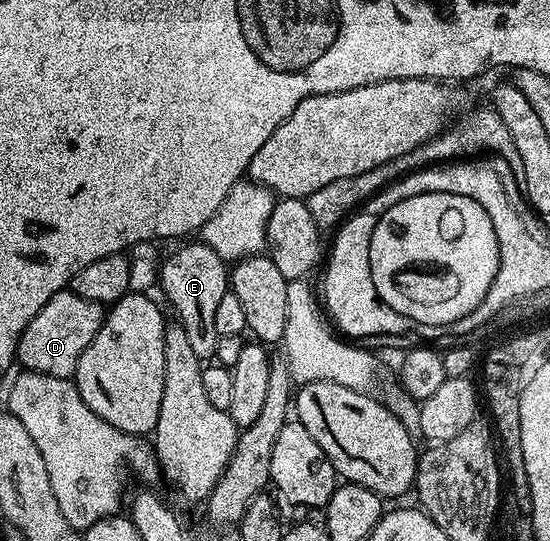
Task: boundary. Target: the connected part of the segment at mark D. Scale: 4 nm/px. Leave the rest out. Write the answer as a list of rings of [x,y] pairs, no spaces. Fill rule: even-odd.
[[[69,289],[56,293],[48,305],[44,305],[44,309],[40,309],[40,313],[28,321],[18,342],[17,362],[22,362],[21,366],[27,371],[73,379],[80,365],[80,357],[84,349],[92,345],[92,337],[96,337],[103,318],[103,304],[84,301],[84,297]]]

